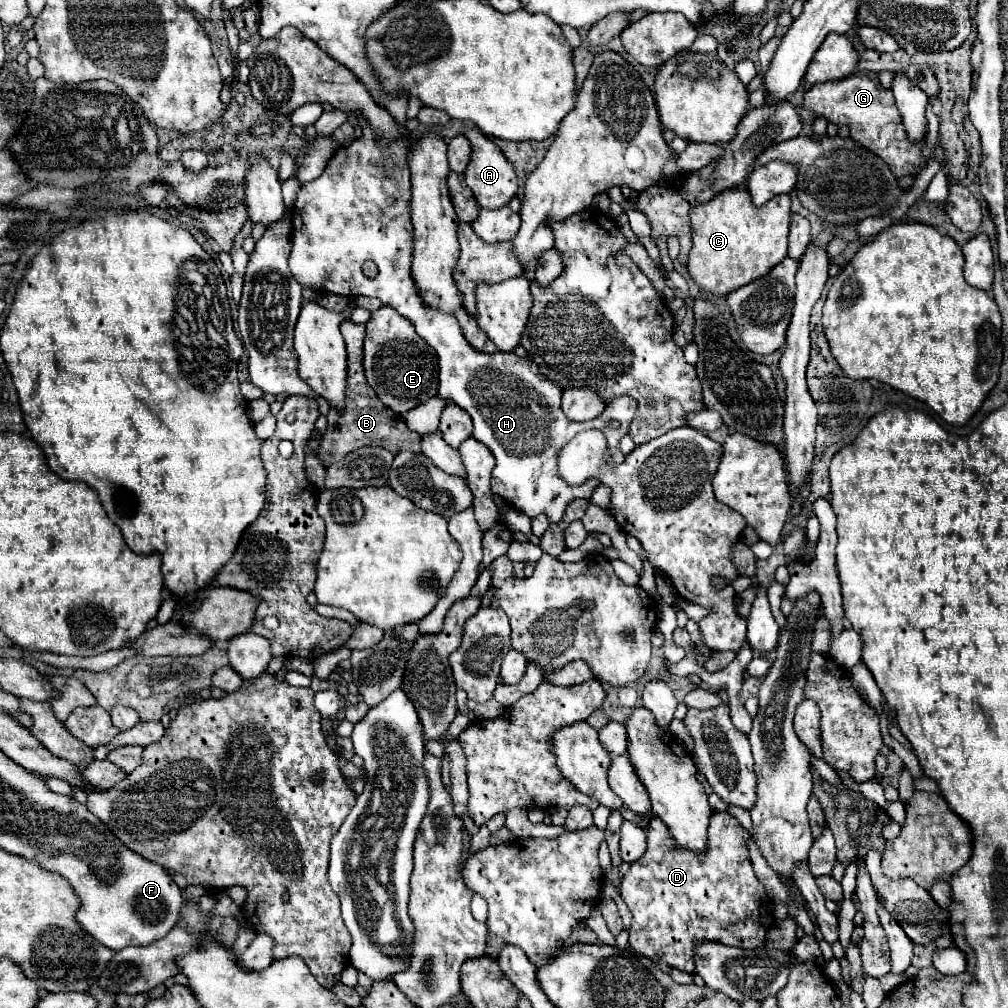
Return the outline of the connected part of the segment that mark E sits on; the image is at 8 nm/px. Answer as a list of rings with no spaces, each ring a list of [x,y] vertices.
[[[381,306],[379,310],[371,312],[365,330],[365,378],[387,408],[403,414],[437,396],[439,366],[435,362],[435,352],[427,346],[427,342],[423,342],[423,338],[417,336],[407,318],[403,318],[393,306]]]

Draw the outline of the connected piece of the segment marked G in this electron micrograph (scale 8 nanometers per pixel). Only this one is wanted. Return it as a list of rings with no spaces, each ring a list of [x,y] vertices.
[[[855,72],[843,80],[813,84],[803,94],[801,108],[809,110],[815,116],[825,116],[827,122],[835,124],[837,128],[847,126],[849,136],[863,148],[883,158],[891,166],[891,172],[895,176],[917,174],[925,166],[925,162],[921,160],[921,144],[907,142],[893,94],[877,82],[875,72]]]

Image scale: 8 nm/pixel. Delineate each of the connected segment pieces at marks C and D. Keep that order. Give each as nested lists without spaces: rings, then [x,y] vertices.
[[[745,188],[727,190],[711,202],[691,210],[693,248],[687,270],[691,280],[705,292],[727,296],[733,290],[761,278],[787,258],[787,234],[791,222],[791,200],[787,194],[771,198],[761,208],[751,204]]]
[[[713,812],[709,822],[707,848],[701,854],[677,846],[675,838],[671,836],[663,820],[653,818],[647,826],[647,850],[639,860],[631,862],[631,868],[625,874],[619,888],[623,900],[627,902],[633,914],[633,926],[629,932],[631,948],[641,956],[651,958],[653,962],[663,962],[671,968],[679,968],[689,974],[693,972],[691,958],[693,958],[693,944],[697,940],[719,940],[727,946],[737,946],[747,950],[761,948],[765,932],[773,924],[773,918],[769,918],[773,902],[767,898],[763,886],[755,878],[747,848],[749,838],[751,834],[731,814]]]

